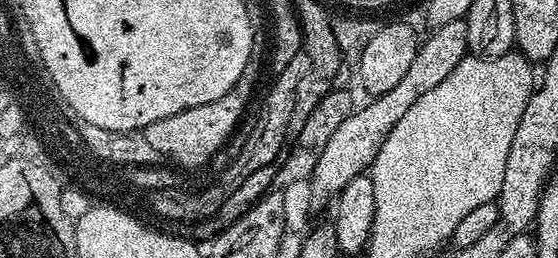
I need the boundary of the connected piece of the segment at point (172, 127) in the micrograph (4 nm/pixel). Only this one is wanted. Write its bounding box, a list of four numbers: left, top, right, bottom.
[140,50,263,168]

